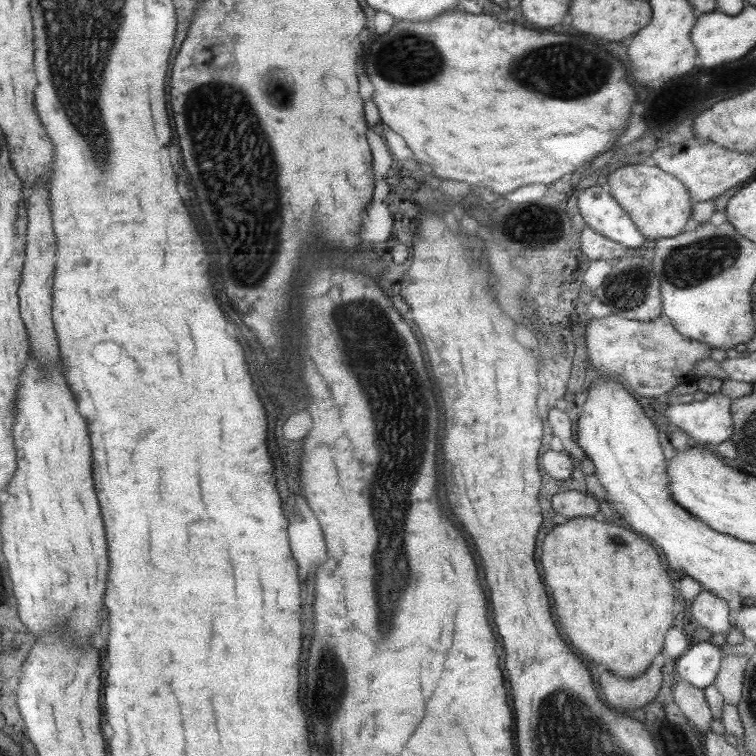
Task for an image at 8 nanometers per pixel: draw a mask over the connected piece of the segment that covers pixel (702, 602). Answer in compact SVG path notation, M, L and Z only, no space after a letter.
M702 589L691 602L691 612L699 626L707 628L712 633L728 634L730 625L730 610L728 602Z

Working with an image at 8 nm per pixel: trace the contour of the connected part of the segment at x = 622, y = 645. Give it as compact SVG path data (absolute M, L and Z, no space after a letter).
M579 516L568 519L566 523L556 524L544 538L542 552L544 582L552 590L554 612L558 616L556 622L570 644L592 660L606 664L608 670L616 672L618 676L627 679L640 676L654 657L664 652L666 633L674 624L676 590L654 546L646 542L641 534L616 523Z

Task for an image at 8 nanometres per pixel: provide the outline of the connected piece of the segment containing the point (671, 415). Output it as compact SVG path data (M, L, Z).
M722 392L712 393L702 401L673 401L665 414L668 422L681 428L690 438L690 445L716 448L734 432L731 404L733 398Z

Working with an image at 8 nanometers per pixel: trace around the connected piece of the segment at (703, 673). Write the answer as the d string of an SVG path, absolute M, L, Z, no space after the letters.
M710 641L690 644L688 650L676 660L677 678L687 680L696 688L704 689L714 684L724 655L723 650Z

